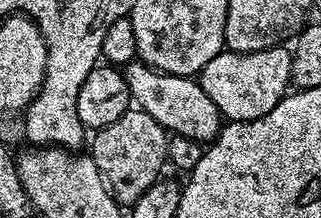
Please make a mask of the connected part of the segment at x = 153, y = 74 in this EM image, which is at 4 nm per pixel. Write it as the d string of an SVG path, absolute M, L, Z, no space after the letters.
M132 61L122 68L127 91L137 104L138 110L149 113L168 133L184 135L190 139L210 141L219 133L221 116L217 105L203 92L194 78L185 75L167 75L147 66L142 61Z

